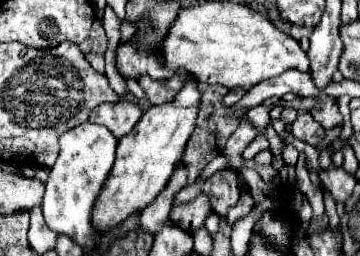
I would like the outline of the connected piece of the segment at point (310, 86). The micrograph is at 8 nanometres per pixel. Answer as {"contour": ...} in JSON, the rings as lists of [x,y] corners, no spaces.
{"contour":[[[290,69],[290,71],[286,71],[278,77],[270,77],[270,81],[262,81],[258,85],[250,87],[246,97],[242,97],[242,101],[238,101],[232,107],[232,113],[240,119],[248,111],[248,107],[256,107],[268,97],[278,97],[280,99],[284,93],[312,97],[312,95],[318,93],[318,89],[316,89],[310,73],[300,73],[296,69]]]}

